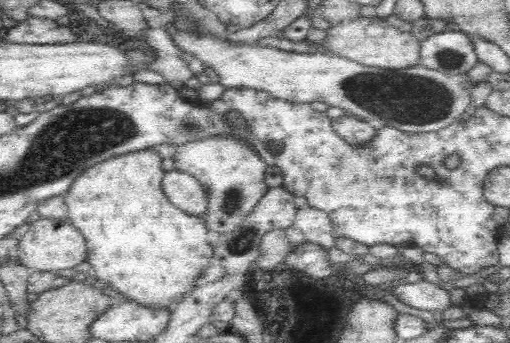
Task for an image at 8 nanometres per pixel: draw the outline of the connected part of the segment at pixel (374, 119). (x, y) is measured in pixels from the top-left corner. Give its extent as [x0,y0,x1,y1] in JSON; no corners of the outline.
[170,25,472,133]

